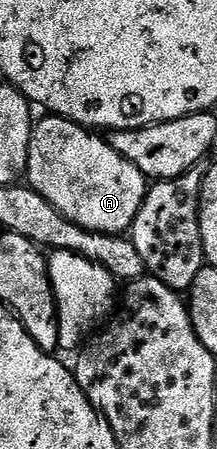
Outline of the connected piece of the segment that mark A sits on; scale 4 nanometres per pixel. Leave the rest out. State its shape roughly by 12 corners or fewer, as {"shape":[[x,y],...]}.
{"shape":[[66,117],[30,131],[24,174],[71,223],[122,235],[148,178]]}

